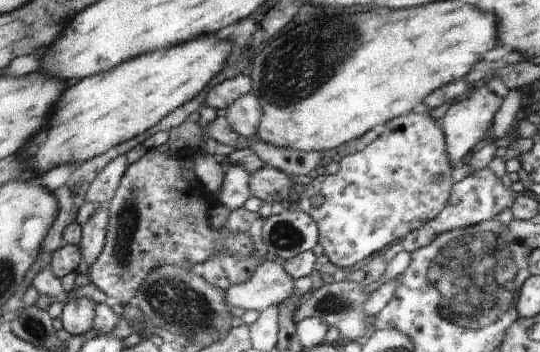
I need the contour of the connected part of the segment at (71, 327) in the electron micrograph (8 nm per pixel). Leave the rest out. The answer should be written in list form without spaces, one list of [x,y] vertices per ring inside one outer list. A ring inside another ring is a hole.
[[[87,296],[71,298],[63,308],[59,323],[71,335],[83,335],[94,329],[95,306]]]

